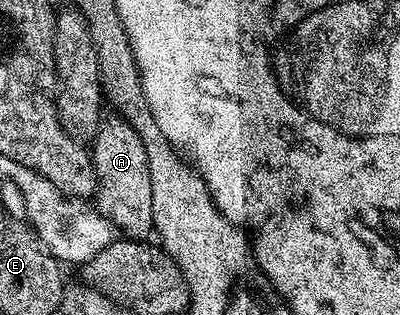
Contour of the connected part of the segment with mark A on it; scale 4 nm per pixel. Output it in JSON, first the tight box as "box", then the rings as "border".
{"box":[90,116,153,240],"border":[[[119,116],[105,117],[96,130],[96,137],[91,139],[90,153],[92,166],[96,170],[96,193],[94,205],[106,220],[110,220],[117,231],[120,230],[125,239],[144,240],[153,233],[152,225],[152,193],[150,192],[150,164],[146,156],[146,144],[142,144],[142,136],[130,128],[125,118]]]}

